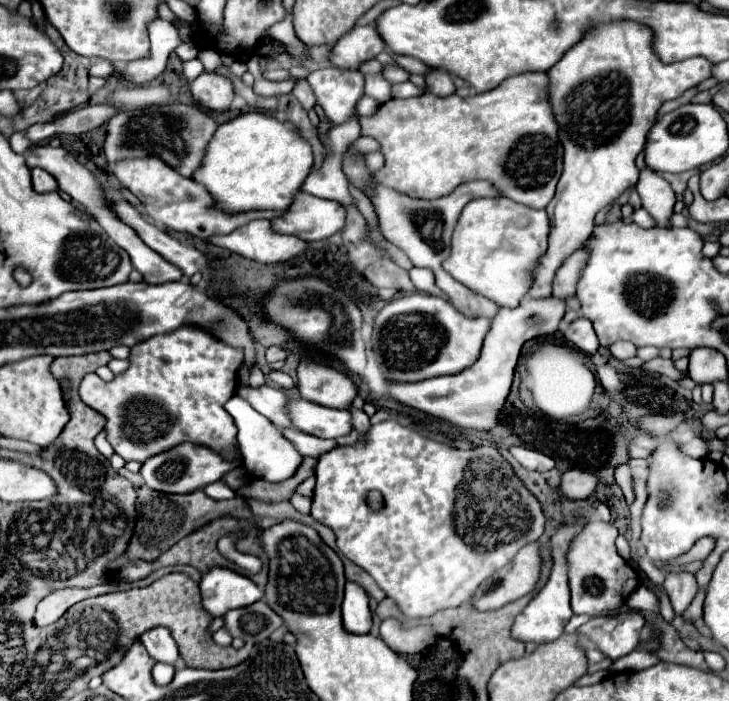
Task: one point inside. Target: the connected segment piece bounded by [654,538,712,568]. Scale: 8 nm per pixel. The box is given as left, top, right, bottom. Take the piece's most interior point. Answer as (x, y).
(702, 548)

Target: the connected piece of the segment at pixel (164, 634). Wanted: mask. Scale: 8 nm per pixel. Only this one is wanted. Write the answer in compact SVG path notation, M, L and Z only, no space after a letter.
M152 628L140 636L140 642L146 646L148 654L152 654L152 658L156 662L164 662L164 664L172 664L172 666L178 664L178 660L180 660L178 646L176 646L174 638L170 636L168 628Z

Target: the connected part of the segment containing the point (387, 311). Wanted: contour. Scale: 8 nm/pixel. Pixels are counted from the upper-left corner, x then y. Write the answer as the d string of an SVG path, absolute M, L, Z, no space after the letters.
M408 294L394 298L378 312L372 340L382 366L390 368L386 380L420 382L434 376L458 374L472 366L480 356L480 346L488 326L488 318L468 318L442 298Z

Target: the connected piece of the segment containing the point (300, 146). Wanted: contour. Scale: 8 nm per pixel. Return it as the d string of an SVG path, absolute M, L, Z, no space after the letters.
M250 112L216 128L192 180L208 190L216 202L214 208L224 214L286 210L310 168L312 148L300 134L296 134L294 126L278 122L266 114Z

